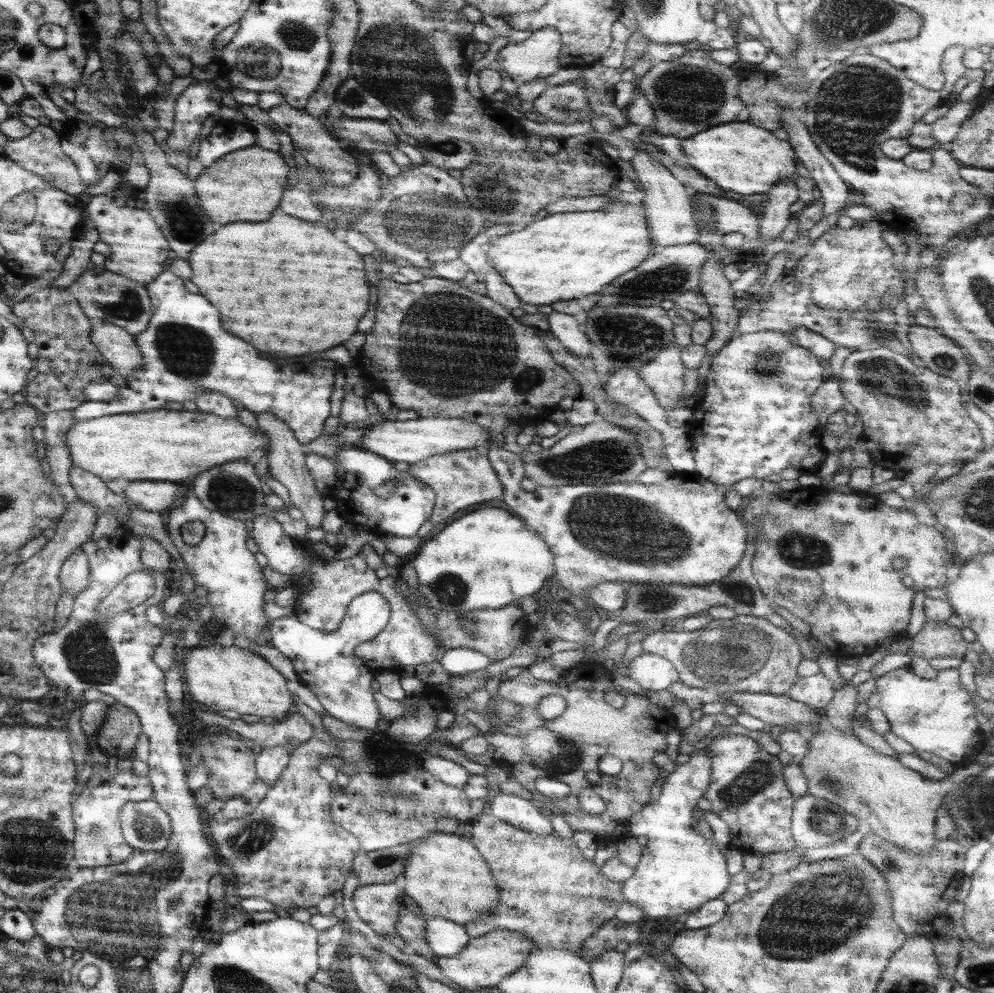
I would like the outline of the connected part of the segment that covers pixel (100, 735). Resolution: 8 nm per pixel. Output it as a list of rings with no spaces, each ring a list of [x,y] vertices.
[[[119,702],[105,706],[103,720],[94,732],[97,747],[107,758],[131,760],[131,748],[141,733],[139,720],[129,708]]]

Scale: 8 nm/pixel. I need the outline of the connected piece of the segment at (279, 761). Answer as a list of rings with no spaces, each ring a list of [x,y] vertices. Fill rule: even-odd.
[[[283,746],[262,747],[256,754],[254,762],[256,778],[259,778],[263,784],[267,784],[269,788],[287,765],[290,754],[291,750]]]

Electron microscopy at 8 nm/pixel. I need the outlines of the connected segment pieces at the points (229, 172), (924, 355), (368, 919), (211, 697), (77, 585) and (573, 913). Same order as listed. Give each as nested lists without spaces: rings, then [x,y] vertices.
[[[255,144],[229,152],[201,171],[193,184],[198,208],[207,220],[217,224],[241,222],[241,220],[267,220],[279,206],[283,189],[287,187],[287,172],[281,154]]]
[[[916,324],[909,325],[906,336],[912,354],[921,359],[925,368],[954,380],[961,390],[966,389],[971,366],[956,343],[933,328]]]
[[[395,883],[359,885],[353,892],[353,911],[375,934],[395,934],[394,925],[398,910],[404,907],[401,899],[403,894],[402,888],[397,887]]]
[[[204,644],[187,649],[180,662],[187,694],[209,712],[233,710],[240,715],[271,716],[275,720],[284,719],[291,713],[294,696],[290,684],[263,657],[248,649]]]
[[[81,549],[73,551],[65,558],[59,569],[58,579],[61,583],[61,593],[67,591],[73,598],[87,587],[89,570],[85,553]]]
[[[484,811],[470,820],[471,844],[485,860],[490,876],[498,889],[497,904],[491,914],[479,916],[464,926],[469,939],[475,939],[493,930],[516,933],[532,943],[535,948],[551,948],[574,952],[583,940],[614,918],[615,910],[622,904],[621,882],[612,882],[600,874],[600,867],[587,862],[577,846],[569,838],[561,838],[553,831],[549,836],[529,834],[513,828]]]

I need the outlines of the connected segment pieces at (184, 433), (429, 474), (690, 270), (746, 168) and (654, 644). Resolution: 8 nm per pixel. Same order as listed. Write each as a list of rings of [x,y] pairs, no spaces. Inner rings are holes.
[[[135,412],[135,414],[117,413],[109,416],[99,416],[91,420],[81,420],[64,433],[64,446],[67,448],[69,461],[74,468],[93,474],[103,482],[123,479],[131,481],[167,481],[171,483],[185,482],[191,476],[205,472],[219,462],[236,462],[253,454],[254,450],[267,453],[264,435],[243,426],[238,420],[217,420],[215,416],[197,412]]]
[[[459,450],[441,453],[438,456],[415,462],[409,466],[406,472],[433,491],[434,504],[431,514],[428,516],[432,526],[445,518],[451,518],[455,512],[467,510],[473,504],[501,500],[501,496],[503,496],[503,485],[497,478],[495,470],[489,465],[484,451]]]
[[[678,244],[660,247],[653,255],[642,260],[635,268],[616,276],[611,284],[603,286],[597,292],[598,298],[595,305],[599,307],[615,307],[629,302],[641,305],[658,305],[663,300],[673,300],[675,296],[683,292],[697,291],[699,284],[699,272],[705,260],[708,250],[695,244]]]
[[[747,121],[715,125],[705,132],[685,137],[681,139],[681,150],[693,170],[701,172],[701,176],[719,188],[741,196],[766,193],[773,182],[787,179],[787,174],[794,179],[802,172],[789,142],[779,140],[772,131],[757,128]]]
[[[735,615],[727,620],[711,620],[709,624],[705,624],[705,628],[691,632],[651,632],[640,642],[641,652],[668,660],[678,674],[678,681],[683,685],[721,696],[731,692],[783,695],[798,679],[796,666],[802,659],[793,636],[785,629],[773,626],[767,619],[756,616]]]

